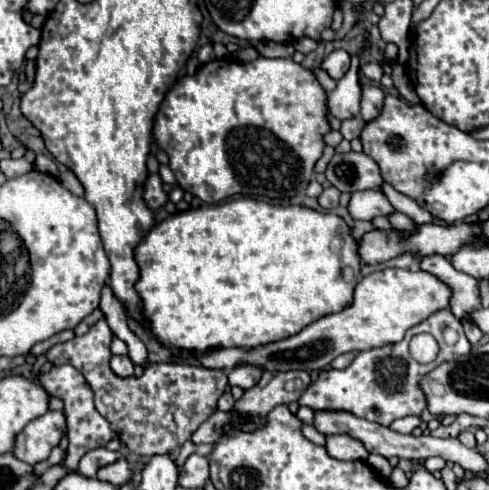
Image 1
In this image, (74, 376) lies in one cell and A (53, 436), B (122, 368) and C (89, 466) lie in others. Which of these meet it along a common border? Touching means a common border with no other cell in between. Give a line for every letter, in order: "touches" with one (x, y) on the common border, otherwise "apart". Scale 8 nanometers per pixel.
A: touches (65, 420)
B: apart
C: touches (87, 452)

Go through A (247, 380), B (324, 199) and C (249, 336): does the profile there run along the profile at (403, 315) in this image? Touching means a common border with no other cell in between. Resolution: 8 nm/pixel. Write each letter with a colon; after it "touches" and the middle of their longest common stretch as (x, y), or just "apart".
A: touches (247, 364)
B: apart
C: touches (287, 336)

